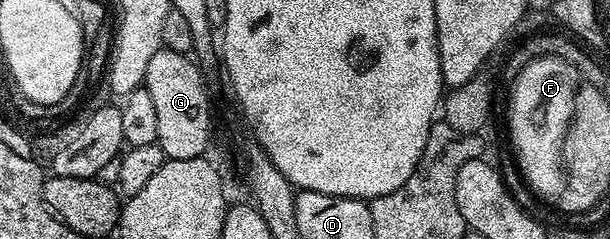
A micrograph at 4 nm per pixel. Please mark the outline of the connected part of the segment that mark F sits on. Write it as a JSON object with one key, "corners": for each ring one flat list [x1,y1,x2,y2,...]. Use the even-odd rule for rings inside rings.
{"corners":[[546,55,526,64,514,81,509,131,519,169,533,190,554,198,564,189,562,143,573,113,574,95,581,83,580,72,572,62]]}

